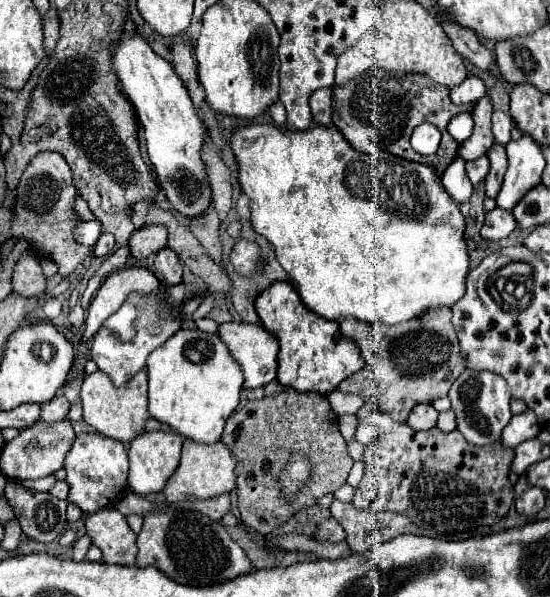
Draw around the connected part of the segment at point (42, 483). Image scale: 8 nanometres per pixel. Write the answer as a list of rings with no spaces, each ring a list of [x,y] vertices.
[[[48,476],[48,478],[40,478],[40,480],[36,480],[36,482],[20,482],[20,486],[28,488],[28,490],[44,492],[44,490],[50,490],[54,482],[56,482],[56,478],[54,478],[54,476]]]

